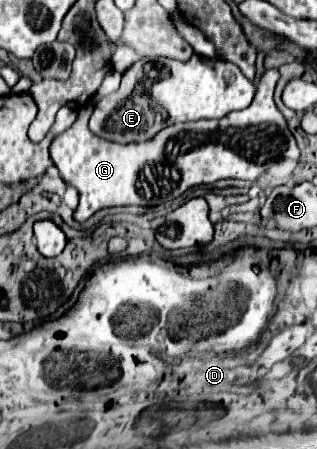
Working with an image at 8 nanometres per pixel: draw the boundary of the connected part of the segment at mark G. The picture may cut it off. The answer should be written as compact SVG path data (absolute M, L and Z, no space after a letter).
M268 68L256 86L252 104L244 110L226 114L218 120L172 124L146 142L116 144L96 138L96 134L88 130L88 118L78 110L76 122L50 144L50 158L60 170L60 176L80 192L74 218L84 222L96 210L108 206L156 206L178 198L190 186L212 184L222 178L254 182L276 160L298 160L300 150L296 140L272 98L278 76L276 68Z

